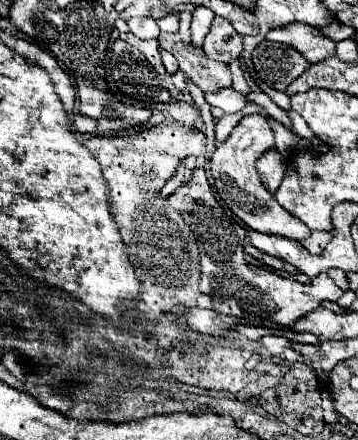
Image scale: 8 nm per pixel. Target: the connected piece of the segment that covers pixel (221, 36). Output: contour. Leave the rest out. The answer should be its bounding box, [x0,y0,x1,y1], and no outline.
[204,16,244,62]

